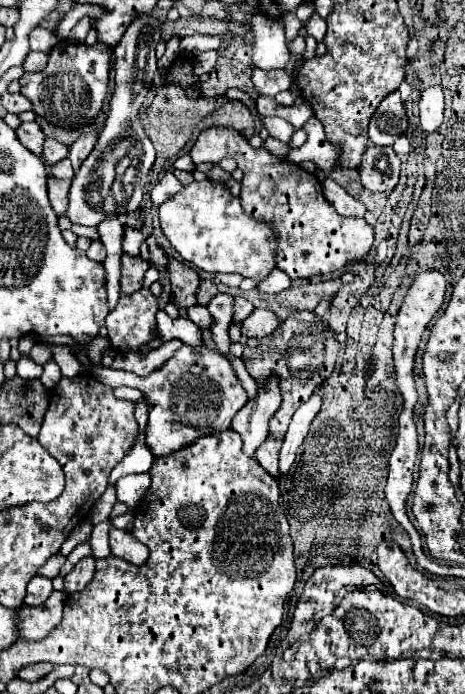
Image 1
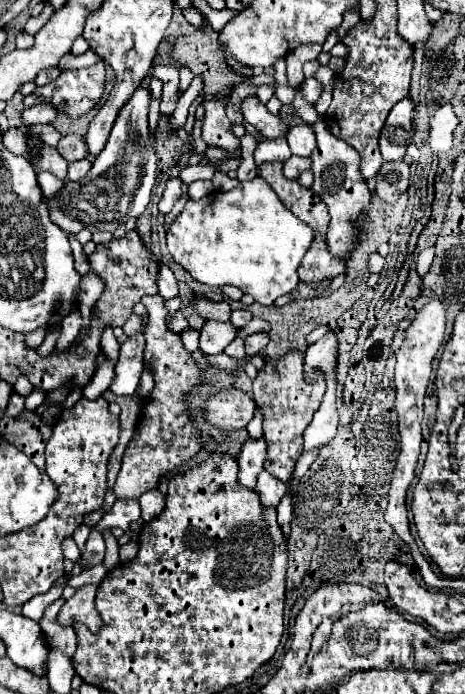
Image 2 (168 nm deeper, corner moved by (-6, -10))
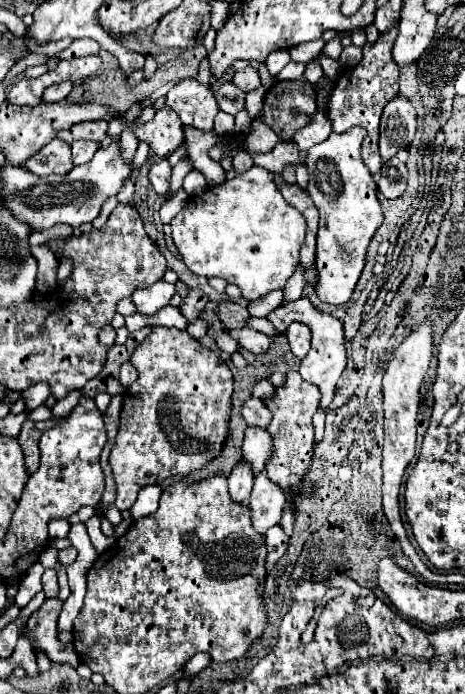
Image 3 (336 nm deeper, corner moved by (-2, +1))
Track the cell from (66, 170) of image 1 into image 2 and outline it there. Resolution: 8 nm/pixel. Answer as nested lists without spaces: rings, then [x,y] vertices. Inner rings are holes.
[[[81,159],[81,161],[75,161],[75,163],[69,163],[69,173],[67,173],[67,179],[69,181],[81,181],[85,175],[87,175],[87,171],[91,169],[91,163],[93,163],[93,159]]]

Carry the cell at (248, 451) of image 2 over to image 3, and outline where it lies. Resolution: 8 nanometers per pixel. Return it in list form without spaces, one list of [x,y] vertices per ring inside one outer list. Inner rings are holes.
[[[239,460],[229,474],[229,494],[235,502],[247,504],[253,488],[253,470],[247,460]]]

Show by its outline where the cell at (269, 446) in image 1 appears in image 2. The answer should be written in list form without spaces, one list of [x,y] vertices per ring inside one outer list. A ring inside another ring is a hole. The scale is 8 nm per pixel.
[[[263,471],[257,479],[257,487],[255,491],[259,493],[261,497],[261,503],[263,503],[263,509],[277,509],[279,505],[279,499],[285,495],[287,491],[287,485],[283,485],[281,481],[277,481],[273,475],[269,475],[267,471]]]

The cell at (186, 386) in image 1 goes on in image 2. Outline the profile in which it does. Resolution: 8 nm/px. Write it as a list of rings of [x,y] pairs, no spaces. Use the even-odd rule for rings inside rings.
[[[223,389],[207,401],[207,421],[221,429],[243,429],[255,413],[255,401],[241,389]]]

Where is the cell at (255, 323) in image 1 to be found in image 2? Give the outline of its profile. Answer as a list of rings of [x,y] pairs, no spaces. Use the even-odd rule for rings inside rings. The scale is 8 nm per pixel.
[[[265,333],[249,335],[249,337],[245,339],[245,351],[247,351],[249,357],[251,357],[251,355],[257,355],[259,351],[263,351],[263,349],[267,347],[267,343],[269,343],[269,335],[265,335]]]

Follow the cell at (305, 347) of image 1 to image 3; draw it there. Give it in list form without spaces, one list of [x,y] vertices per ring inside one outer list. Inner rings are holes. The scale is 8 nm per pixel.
[[[297,372],[287,374],[287,382],[271,394],[271,398],[265,398],[263,404],[271,410],[273,420],[267,426],[267,432],[273,438],[273,454],[265,464],[267,476],[275,480],[287,494],[287,500],[295,506],[295,498],[299,494],[299,486],[303,476],[309,472],[311,458],[313,458],[313,424],[311,418],[319,408],[321,392],[315,388],[315,384],[305,382]]]

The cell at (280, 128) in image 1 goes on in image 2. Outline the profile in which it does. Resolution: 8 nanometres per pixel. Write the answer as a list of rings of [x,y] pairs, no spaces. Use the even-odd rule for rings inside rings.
[[[247,95],[241,101],[241,113],[243,119],[249,121],[249,125],[253,125],[259,133],[263,133],[267,139],[277,139],[283,137],[287,133],[287,125],[283,123],[281,117],[275,117],[267,111],[265,103],[259,101],[257,95]]]

